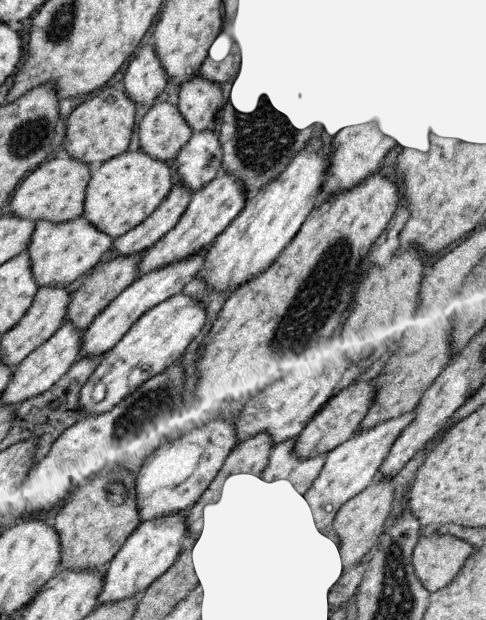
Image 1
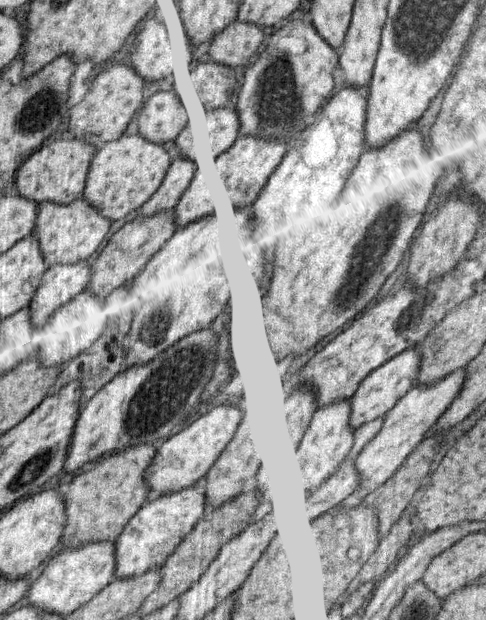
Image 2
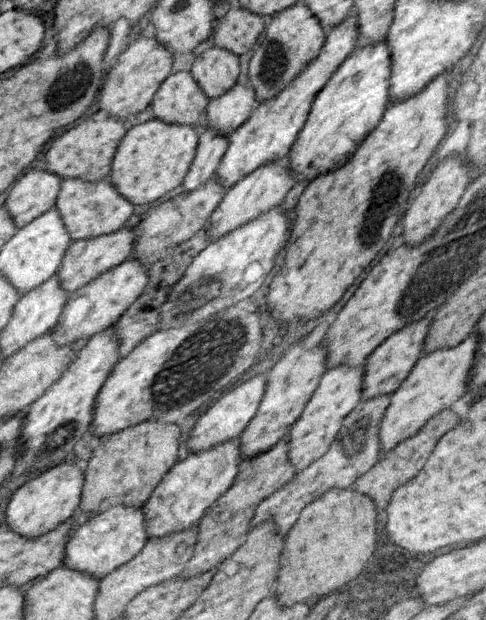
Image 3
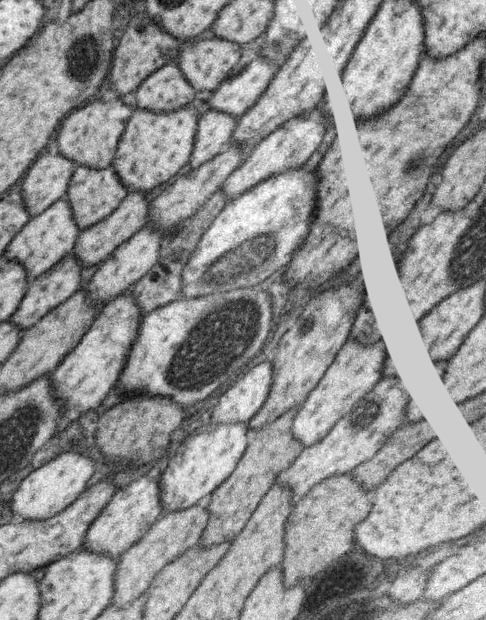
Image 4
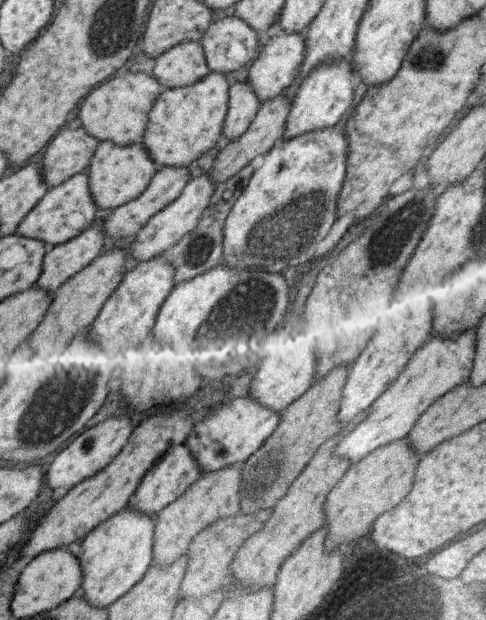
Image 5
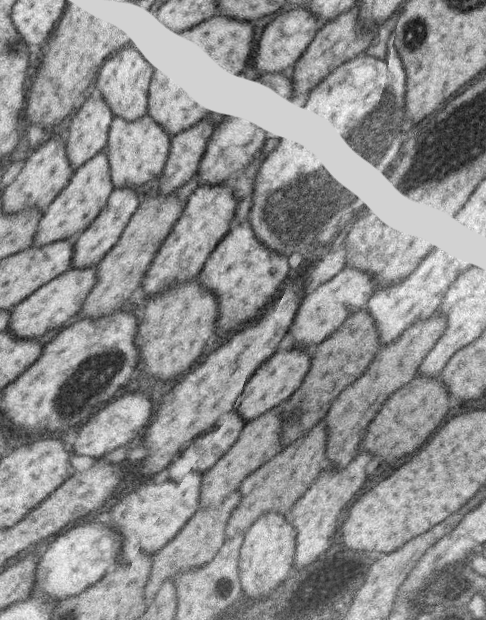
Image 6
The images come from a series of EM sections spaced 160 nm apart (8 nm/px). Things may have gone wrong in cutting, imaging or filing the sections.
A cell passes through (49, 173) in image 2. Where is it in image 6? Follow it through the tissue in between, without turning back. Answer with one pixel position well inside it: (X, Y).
(124, 85)

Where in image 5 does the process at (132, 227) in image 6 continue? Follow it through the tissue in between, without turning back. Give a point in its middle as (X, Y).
(75, 307)

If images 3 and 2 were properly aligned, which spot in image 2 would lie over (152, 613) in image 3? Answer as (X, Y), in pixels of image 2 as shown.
(144, 617)

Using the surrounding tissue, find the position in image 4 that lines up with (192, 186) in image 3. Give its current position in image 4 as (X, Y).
(174, 189)

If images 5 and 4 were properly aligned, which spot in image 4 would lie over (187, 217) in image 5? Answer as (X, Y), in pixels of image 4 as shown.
(174, 216)

